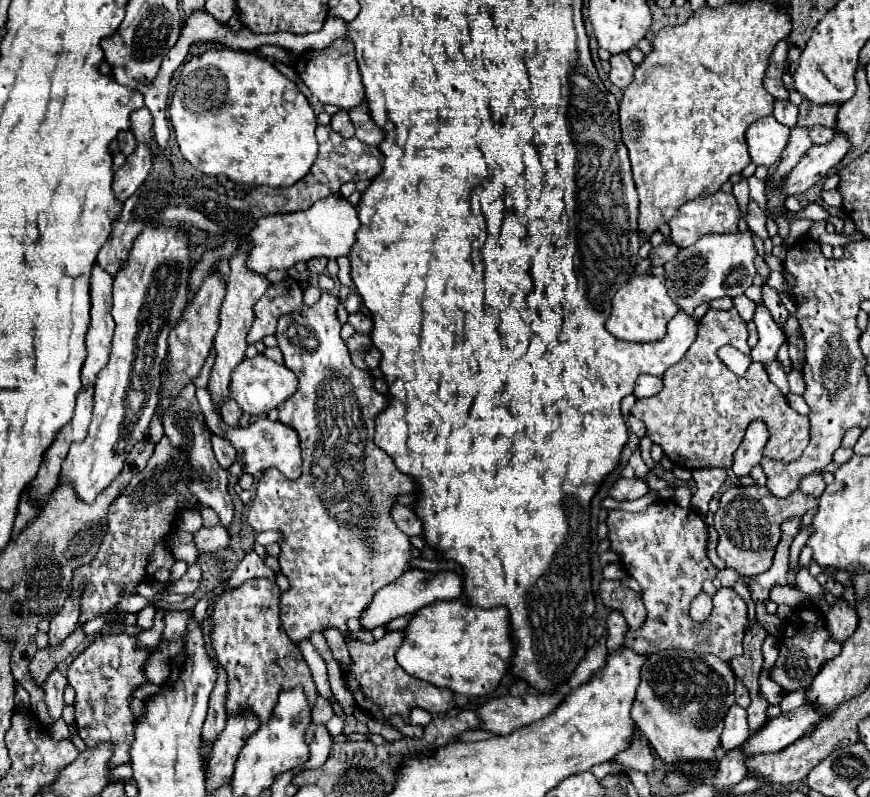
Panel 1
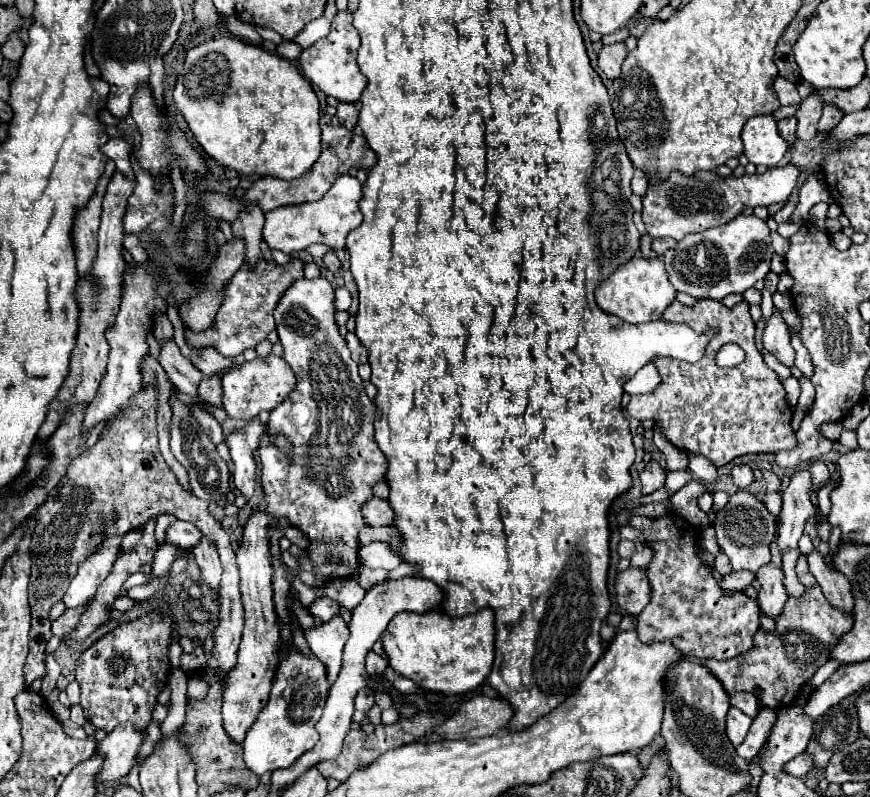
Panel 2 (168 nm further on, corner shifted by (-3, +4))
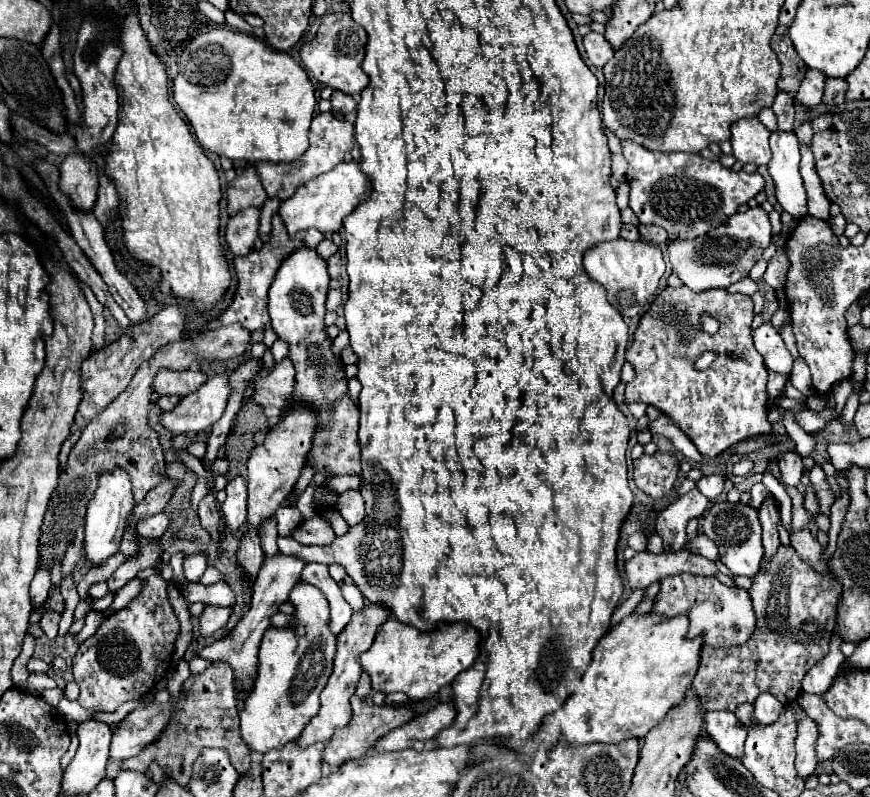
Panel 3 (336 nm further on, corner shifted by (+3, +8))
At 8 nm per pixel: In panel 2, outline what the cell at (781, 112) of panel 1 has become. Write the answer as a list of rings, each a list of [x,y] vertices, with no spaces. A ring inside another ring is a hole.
[[[786,117],[778,121],[778,133],[788,143],[790,149],[794,149],[796,143],[796,117]]]

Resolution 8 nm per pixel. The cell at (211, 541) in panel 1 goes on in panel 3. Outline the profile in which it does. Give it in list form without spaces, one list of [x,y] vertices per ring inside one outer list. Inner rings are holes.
[[[166,513],[152,515],[152,517],[148,517],[148,519],[144,519],[144,521],[140,521],[136,525],[138,533],[142,537],[146,537],[146,539],[158,539],[158,537],[162,537],[164,531],[166,531],[166,527],[168,527],[168,515]]]

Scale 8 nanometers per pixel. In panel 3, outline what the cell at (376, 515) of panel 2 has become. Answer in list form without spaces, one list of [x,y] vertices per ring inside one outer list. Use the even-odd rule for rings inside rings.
[[[360,491],[342,493],[338,499],[338,511],[350,525],[358,525],[366,517],[366,513],[364,513],[366,505],[364,505]]]

